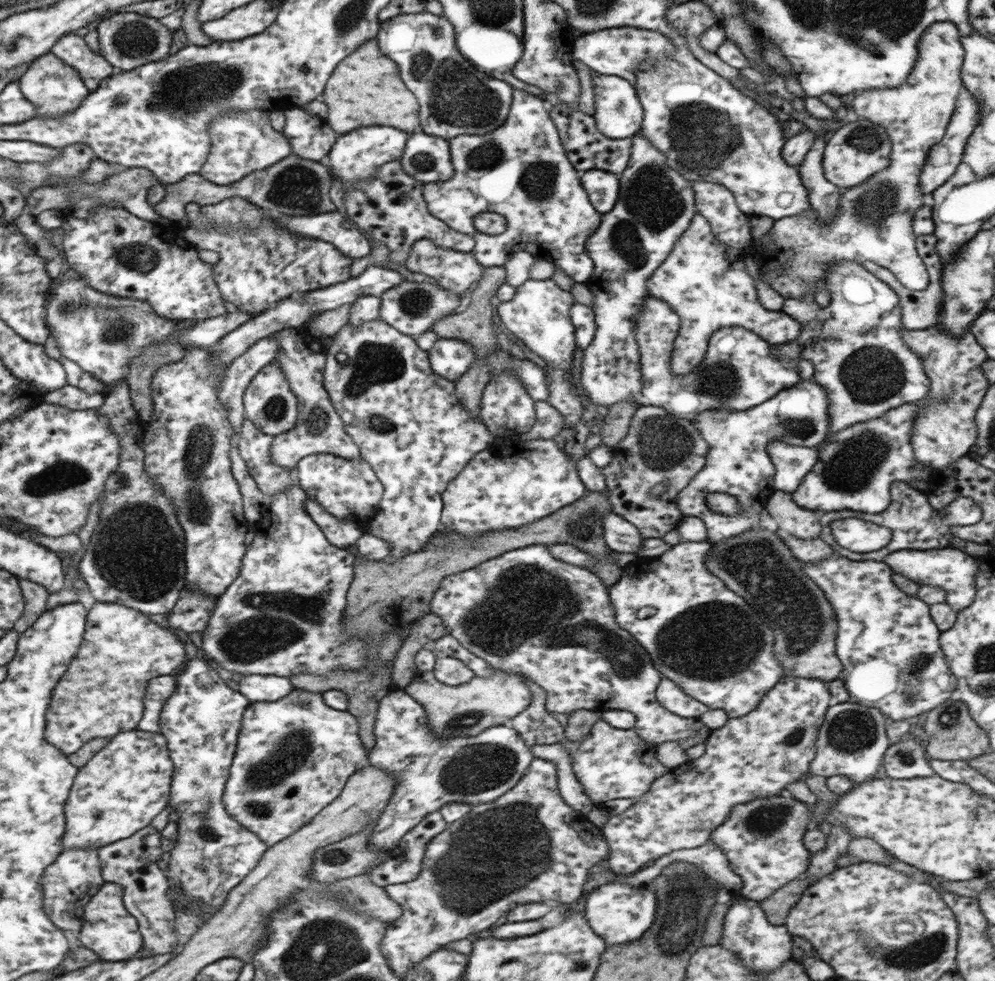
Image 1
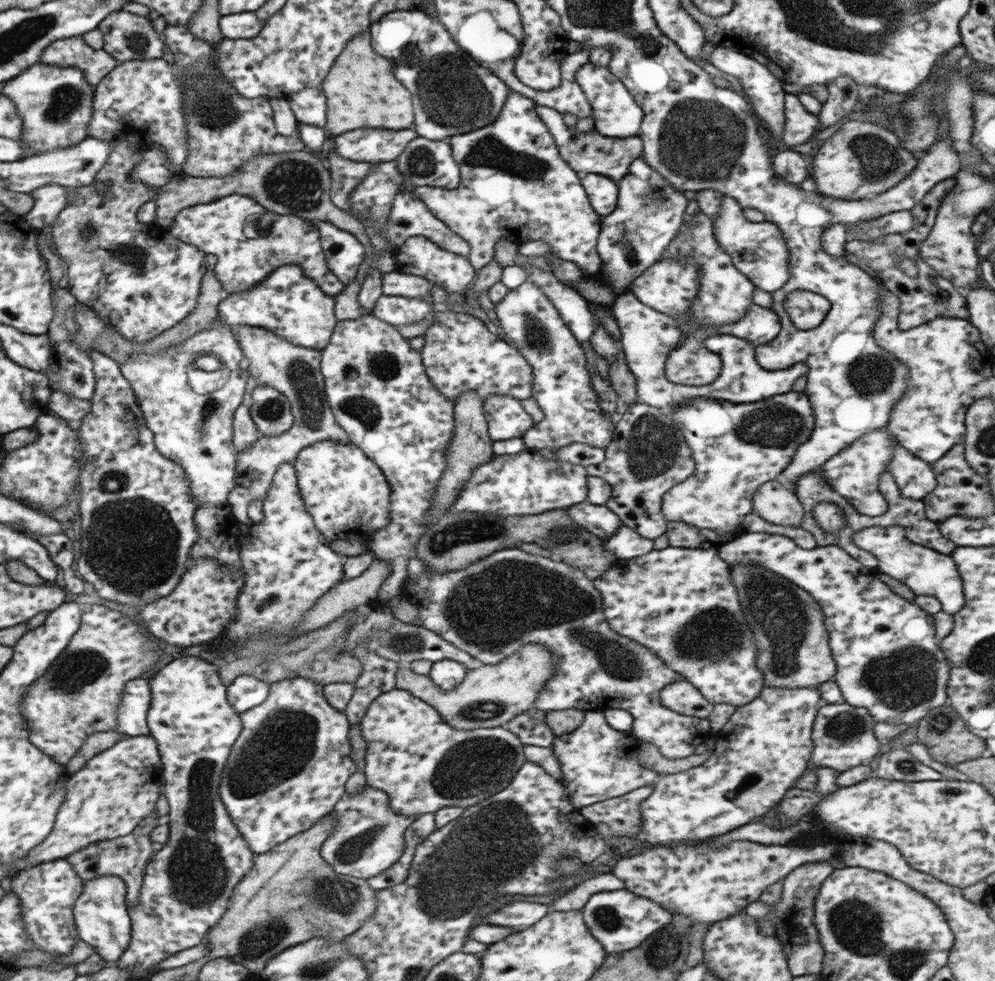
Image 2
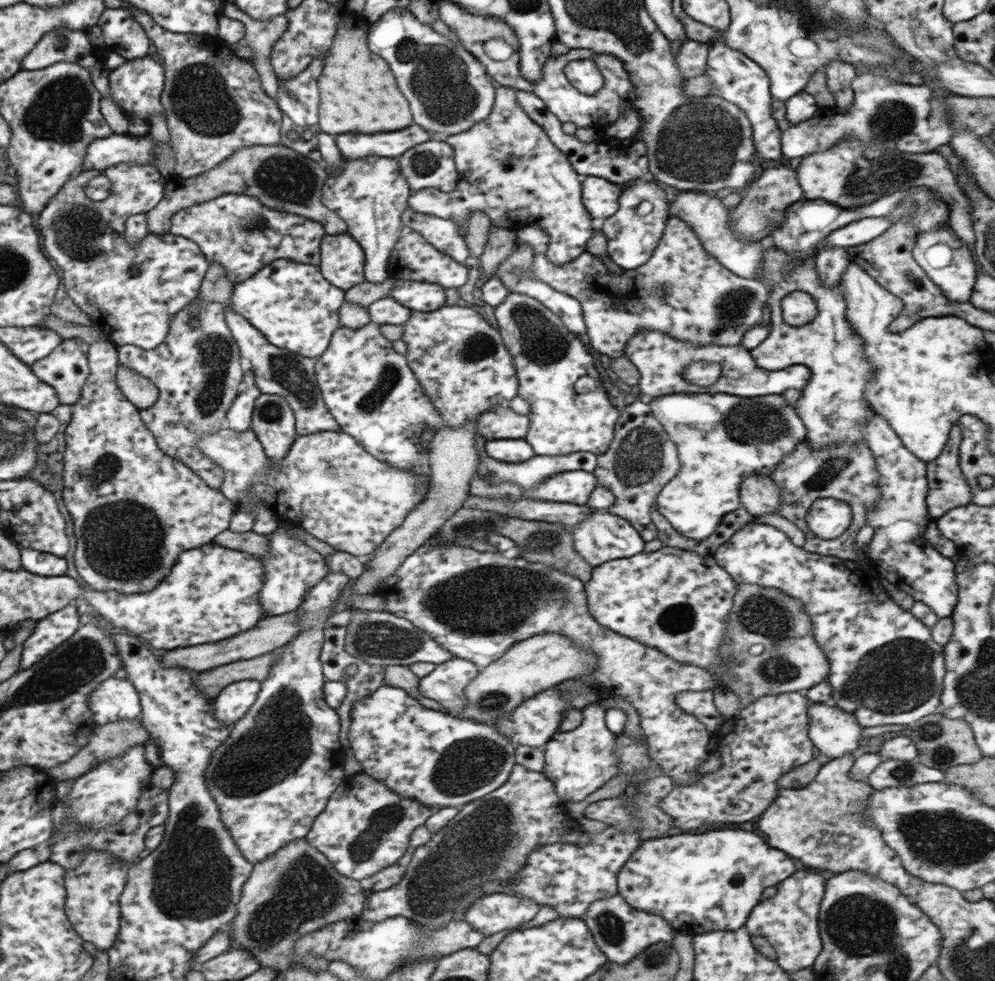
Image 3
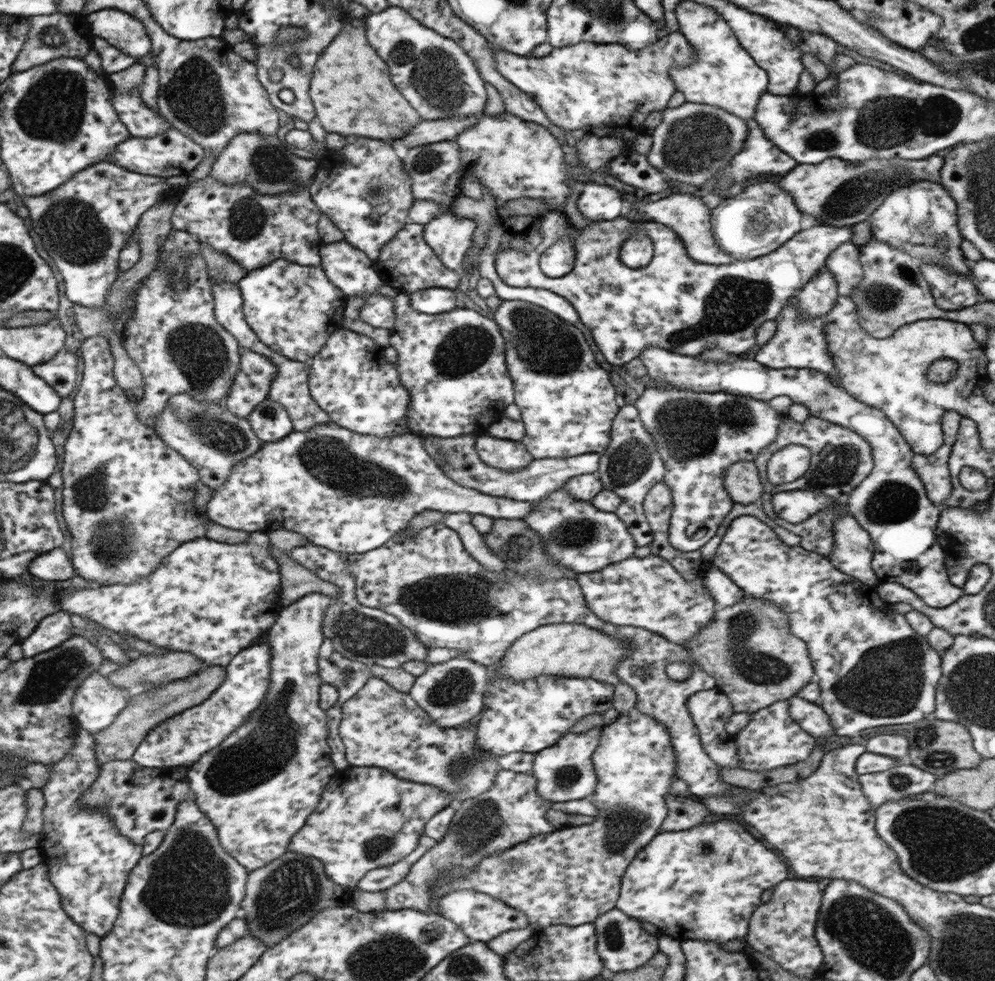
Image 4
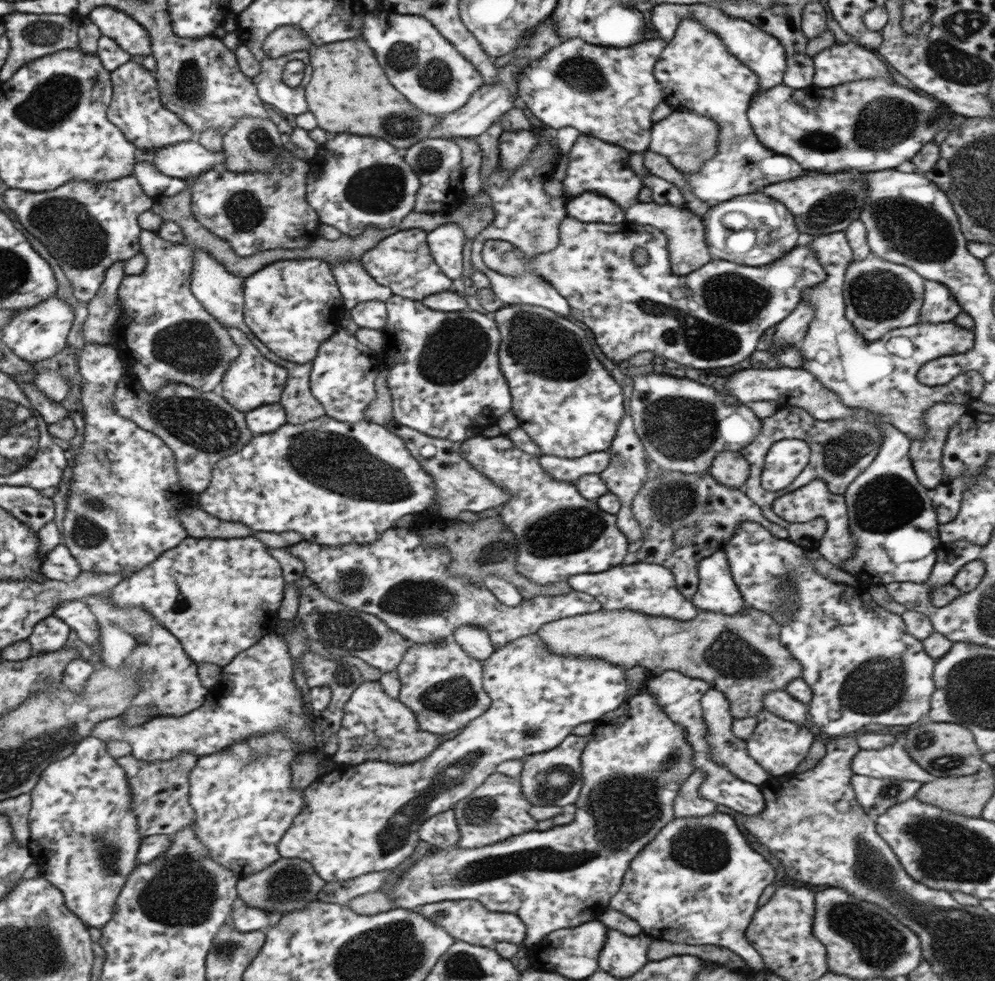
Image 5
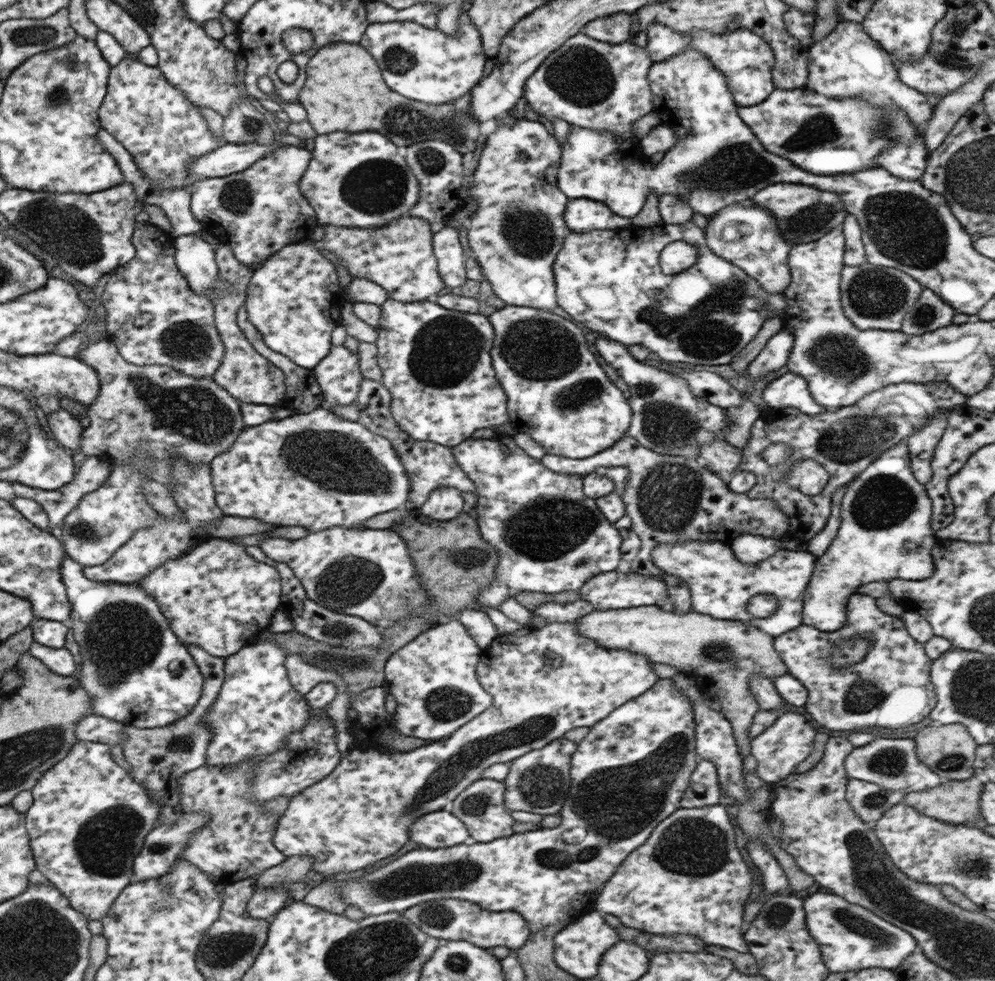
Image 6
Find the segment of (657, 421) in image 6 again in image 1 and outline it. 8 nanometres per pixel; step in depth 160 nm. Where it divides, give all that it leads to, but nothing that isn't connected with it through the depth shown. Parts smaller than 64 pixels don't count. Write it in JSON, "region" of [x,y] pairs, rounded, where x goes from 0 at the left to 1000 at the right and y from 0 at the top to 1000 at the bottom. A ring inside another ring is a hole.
{"region":[[[815,384],[801,388],[799,393],[784,398],[773,408],[748,419],[735,419],[729,424],[725,420],[715,422],[714,418],[699,422],[694,429],[697,429],[702,442],[712,453],[712,460],[705,479],[680,504],[680,521],[686,527],[705,530],[710,538],[710,551],[715,555],[758,539],[771,508],[778,502],[775,497],[776,476],[770,455],[778,449],[798,456],[821,455],[834,434],[830,412],[829,399]],[[714,503],[739,506],[747,524],[725,526],[715,522],[709,516],[709,507]]]}

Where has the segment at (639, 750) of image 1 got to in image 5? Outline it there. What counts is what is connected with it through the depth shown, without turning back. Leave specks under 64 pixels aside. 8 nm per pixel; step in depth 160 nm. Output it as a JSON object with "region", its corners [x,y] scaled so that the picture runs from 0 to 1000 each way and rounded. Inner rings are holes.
{"region":[[[570,749],[558,762],[526,772],[520,792],[524,809],[533,822],[570,822],[576,820],[584,803],[583,776],[585,762],[593,749]]]}

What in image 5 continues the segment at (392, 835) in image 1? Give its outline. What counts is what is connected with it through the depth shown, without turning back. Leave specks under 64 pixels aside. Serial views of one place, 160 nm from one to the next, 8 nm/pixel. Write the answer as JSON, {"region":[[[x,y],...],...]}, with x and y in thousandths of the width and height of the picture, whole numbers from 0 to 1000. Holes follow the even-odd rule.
{"region":[[[379,693],[367,694],[355,702],[344,721],[343,740],[338,746],[339,765],[331,771],[337,779],[363,779],[365,777],[391,777],[401,780],[417,778],[432,767],[448,749],[433,748],[420,741],[415,727],[399,713],[393,713],[385,706]]]}

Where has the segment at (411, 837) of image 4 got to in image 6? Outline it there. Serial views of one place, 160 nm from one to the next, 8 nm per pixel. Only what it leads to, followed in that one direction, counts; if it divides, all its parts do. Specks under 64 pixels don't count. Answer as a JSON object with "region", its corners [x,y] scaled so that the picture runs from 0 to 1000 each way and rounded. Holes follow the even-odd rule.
{"region":[[[560,635],[548,636],[548,638],[539,641],[538,639],[529,639],[519,642],[514,646],[501,646],[487,662],[483,662],[480,666],[480,674],[477,680],[477,687],[483,701],[492,709],[493,718],[485,725],[476,730],[471,736],[461,741],[457,746],[454,746],[449,752],[441,755],[434,755],[427,760],[416,762],[413,767],[395,767],[387,768],[378,765],[377,762],[367,762],[365,765],[355,764],[344,769],[342,777],[337,780],[337,783],[329,791],[326,791],[317,799],[311,800],[296,811],[291,812],[288,824],[278,835],[277,843],[273,852],[273,861],[282,871],[289,873],[311,872],[316,875],[315,887],[317,889],[326,891],[339,891],[339,889],[357,889],[363,887],[368,883],[373,883],[393,871],[397,871],[407,857],[410,856],[410,842],[420,832],[426,831],[430,828],[437,828],[445,824],[450,824],[454,815],[461,809],[470,799],[477,797],[482,793],[484,785],[497,778],[512,777],[526,771],[533,765],[544,762],[552,755],[563,753],[568,746],[576,744],[580,741],[593,741],[602,734],[607,733],[617,722],[623,718],[634,714],[651,701],[656,699],[656,696],[661,692],[656,683],[652,680],[652,673],[645,667],[640,667],[628,662],[611,662],[604,660],[594,652],[592,649],[581,647],[580,639],[574,635]]]}

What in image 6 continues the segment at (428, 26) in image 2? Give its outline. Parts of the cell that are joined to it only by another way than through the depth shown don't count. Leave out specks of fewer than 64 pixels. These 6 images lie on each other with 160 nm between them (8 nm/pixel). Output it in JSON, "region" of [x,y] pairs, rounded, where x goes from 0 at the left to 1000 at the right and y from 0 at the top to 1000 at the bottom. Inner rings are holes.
{"region":[[[468,12],[461,14],[459,35],[453,39],[413,21],[370,23],[359,45],[377,59],[391,92],[420,105],[450,105],[471,94],[484,81],[489,60],[483,50],[481,33],[471,18]]]}

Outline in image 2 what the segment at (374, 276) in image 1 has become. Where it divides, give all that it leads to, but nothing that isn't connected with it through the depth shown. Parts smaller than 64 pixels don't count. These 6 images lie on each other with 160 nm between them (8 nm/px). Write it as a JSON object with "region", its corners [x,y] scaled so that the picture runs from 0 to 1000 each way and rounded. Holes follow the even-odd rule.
{"region":[[[395,276],[383,279],[383,296],[385,301],[406,302],[407,304],[422,304],[429,308],[434,308],[433,296],[434,290],[427,286],[424,282],[403,279],[403,277]]]}

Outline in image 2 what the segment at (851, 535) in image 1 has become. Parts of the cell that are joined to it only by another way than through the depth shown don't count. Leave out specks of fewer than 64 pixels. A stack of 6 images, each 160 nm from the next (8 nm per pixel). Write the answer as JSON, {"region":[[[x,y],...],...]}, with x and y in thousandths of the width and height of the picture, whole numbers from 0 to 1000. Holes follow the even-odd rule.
{"region":[[[871,536],[857,542],[855,550],[864,561],[881,569],[880,580],[907,593],[920,608],[938,608],[945,616],[945,622],[960,627],[969,615],[967,591],[964,589],[956,567],[940,561],[923,558],[913,552],[906,536]]]}

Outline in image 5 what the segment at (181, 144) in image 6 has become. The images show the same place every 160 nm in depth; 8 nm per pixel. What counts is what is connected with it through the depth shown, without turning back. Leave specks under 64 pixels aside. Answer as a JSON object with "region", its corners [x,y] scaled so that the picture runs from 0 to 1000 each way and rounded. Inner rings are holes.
{"region":[[[128,63],[114,71],[114,106],[110,107],[110,122],[129,141],[130,146],[140,153],[160,152],[178,146],[196,143],[193,130],[186,126],[170,110],[162,106],[162,98],[156,76],[136,63]]]}

